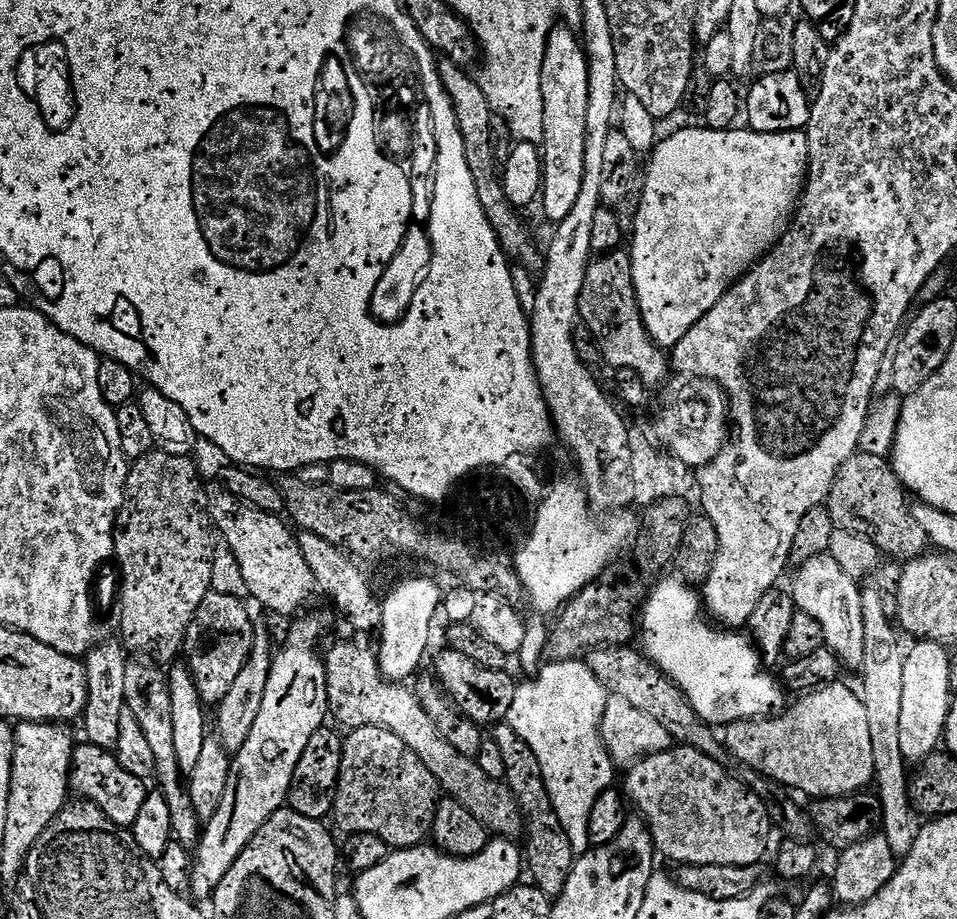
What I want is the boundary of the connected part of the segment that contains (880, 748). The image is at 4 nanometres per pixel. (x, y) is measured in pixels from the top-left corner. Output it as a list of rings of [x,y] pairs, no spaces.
[[[873,586],[865,587],[860,593],[860,601],[864,653],[858,675],[860,684],[864,687],[862,699],[866,706],[866,723],[870,726],[870,746],[874,746],[874,788],[881,802],[882,835],[888,840],[888,850],[893,856],[903,858],[910,854],[922,827],[920,813],[914,811],[908,801],[910,772],[904,769],[906,761],[898,742],[898,718],[902,716],[902,670],[906,648],[905,645],[900,645],[901,633],[894,627],[893,621],[882,614],[878,591]]]

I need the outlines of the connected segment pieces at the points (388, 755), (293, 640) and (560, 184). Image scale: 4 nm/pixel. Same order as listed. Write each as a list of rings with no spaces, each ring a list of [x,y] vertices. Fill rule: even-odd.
[[[357,728],[347,733],[344,752],[340,755],[340,776],[336,779],[336,795],[332,812],[336,824],[344,834],[377,836],[385,845],[396,850],[415,848],[426,836],[424,815],[429,815],[428,784],[430,777],[426,766],[412,752],[410,762],[400,762],[402,738],[390,734],[385,728]],[[404,768],[412,770],[400,770]],[[424,824],[424,828],[423,828]]]
[[[316,616],[299,620],[288,632],[284,652],[277,651],[273,655],[257,721],[231,761],[225,793],[217,812],[203,825],[198,840],[200,849],[196,856],[194,852],[190,864],[191,895],[197,901],[207,901],[211,897],[222,878],[226,878],[226,870],[234,866],[238,854],[242,854],[244,847],[256,836],[256,831],[274,812],[285,807],[302,750],[313,734],[325,727],[329,715],[328,679],[321,653],[312,649],[324,632],[324,624]]]
[[[563,26],[553,28],[548,35],[546,54],[542,58],[542,102],[548,115],[543,120],[542,210],[550,223],[557,224],[570,214],[582,188],[582,174],[585,172],[584,110],[588,104],[588,55],[577,33],[575,36]]]

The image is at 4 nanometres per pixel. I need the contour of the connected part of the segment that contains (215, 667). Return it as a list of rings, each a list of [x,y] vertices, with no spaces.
[[[209,590],[206,598],[202,598],[184,635],[182,652],[185,657],[188,655],[186,667],[192,673],[192,680],[205,705],[218,705],[230,690],[239,671],[248,662],[254,633],[252,634],[252,620],[244,607],[239,600]]]

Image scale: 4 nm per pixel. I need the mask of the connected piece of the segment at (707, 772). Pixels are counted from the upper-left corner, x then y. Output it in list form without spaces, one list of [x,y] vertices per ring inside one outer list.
[[[676,746],[676,747],[673,747],[669,751],[656,752],[656,753],[652,754],[650,756],[650,760],[651,760],[651,762],[654,762],[656,764],[660,764],[660,772],[661,772],[660,780],[654,781],[653,784],[652,784],[652,788],[648,788],[648,784],[647,784],[646,781],[639,780],[638,777],[632,776],[628,780],[628,792],[629,793],[627,792],[627,795],[630,797],[630,800],[631,800],[630,795],[632,795],[633,802],[636,803],[638,807],[640,807],[640,812],[641,813],[639,812],[639,815],[641,817],[643,817],[643,819],[646,821],[647,826],[648,826],[648,831],[651,832],[651,834],[652,834],[652,843],[654,845],[655,851],[657,853],[659,853],[659,855],[660,855],[660,852],[661,852],[662,855],[669,856],[669,858],[672,859],[672,860],[677,860],[675,863],[677,865],[680,865],[680,866],[683,866],[683,865],[686,865],[686,864],[701,864],[702,866],[750,866],[751,864],[760,864],[761,861],[763,861],[762,858],[764,856],[764,851],[766,851],[767,848],[768,848],[768,808],[769,808],[769,805],[767,803],[765,803],[765,801],[761,800],[759,796],[755,796],[752,793],[752,791],[750,791],[748,789],[747,784],[741,782],[739,779],[737,779],[737,777],[736,777],[736,780],[737,780],[736,781],[735,778],[732,777],[731,774],[728,773],[727,770],[723,768],[725,765],[723,763],[721,763],[721,761],[711,760],[711,758],[709,756],[707,756],[706,754],[702,754],[698,750],[694,750],[693,748],[686,748],[686,747],[683,747],[683,746]]]

